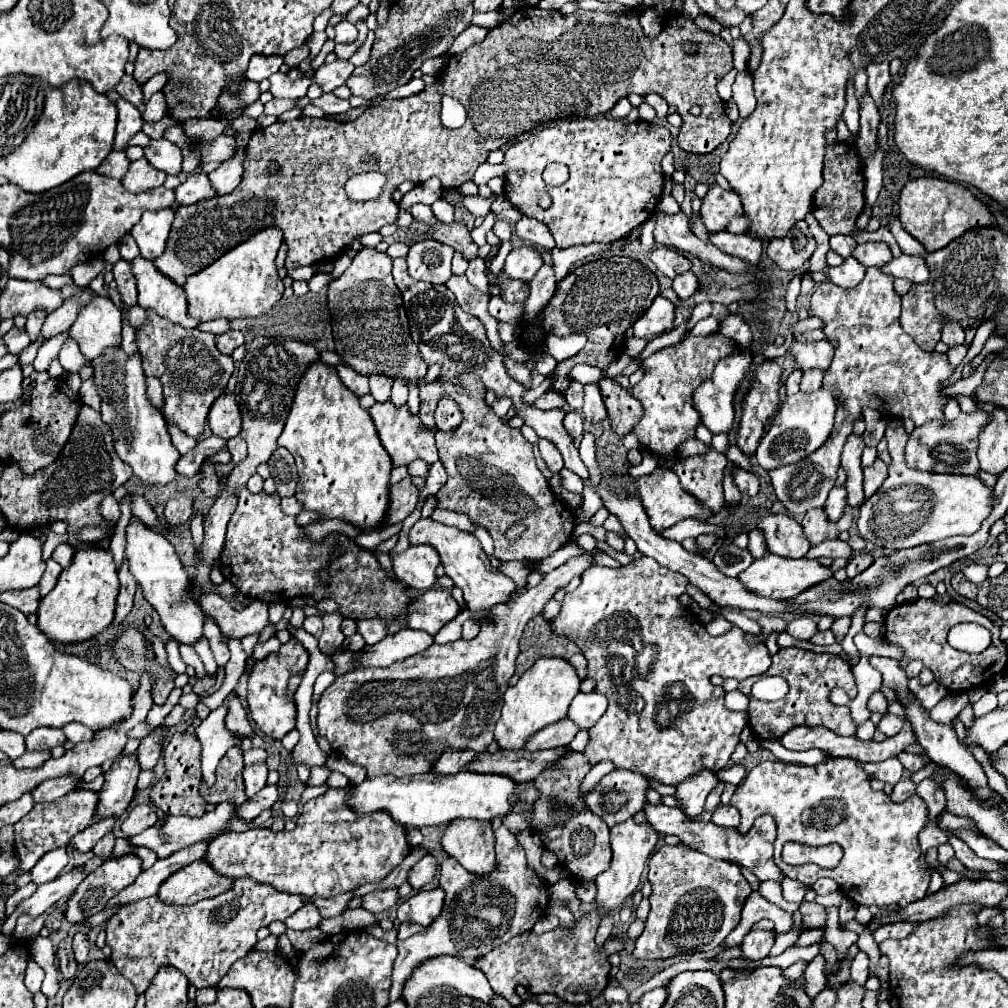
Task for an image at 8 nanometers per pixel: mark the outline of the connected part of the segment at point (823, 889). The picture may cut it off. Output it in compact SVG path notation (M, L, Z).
M820 878L820 880L816 880L816 884L812 884L812 890L816 894L830 894L830 892L838 890L838 884L832 882L832 878Z

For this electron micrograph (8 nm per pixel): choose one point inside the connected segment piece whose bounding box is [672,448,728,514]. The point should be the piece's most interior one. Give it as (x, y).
(702, 475)

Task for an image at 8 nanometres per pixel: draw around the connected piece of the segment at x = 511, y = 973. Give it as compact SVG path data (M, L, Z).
M590 910L588 914L580 916L570 928L556 928L552 932L536 936L534 932L520 934L520 938L512 938L512 942L494 948L486 956L478 958L474 962L474 968L486 974L492 990L506 998L513 1006L520 1005L521 998L516 992L518 984L522 984L526 990L530 990L534 996L552 992L562 1002L570 1002L574 1006L586 1004L592 998L600 996L604 988L608 986L608 974L610 974L610 962L608 956L614 952L624 950L624 940L620 936L610 936L604 944L604 948L598 948L594 942L598 924L600 924L600 912Z

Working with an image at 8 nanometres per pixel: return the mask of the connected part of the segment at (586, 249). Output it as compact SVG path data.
M592 243L590 246L574 246L574 248L566 248L566 250L554 248L552 250L552 266L554 266L558 282L572 270L574 262L590 255L600 255L607 251L608 247L609 245L603 243Z

